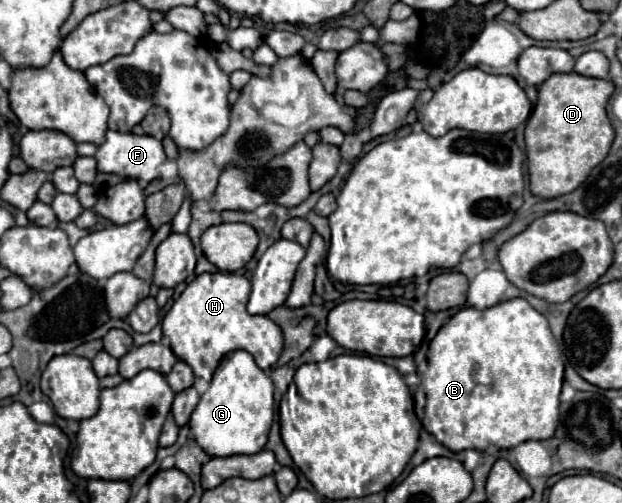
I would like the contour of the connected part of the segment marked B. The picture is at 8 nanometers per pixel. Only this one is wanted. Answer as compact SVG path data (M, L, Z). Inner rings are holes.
M509 299L503 301L499 305L493 305L491 309L485 311L477 311L471 307L463 307L459 313L455 313L447 325L443 325L439 329L439 333L435 335L435 339L429 345L429 351L426 351L427 361L429 361L429 369L427 375L423 377L423 381L419 380L419 385L423 385L425 393L427 393L427 405L425 405L425 417L423 417L423 427L439 441L443 443L449 451L459 453L465 449L477 449L477 451L485 451L487 445L497 445L499 449L511 449L521 445L523 441L529 439L549 439L553 437L553 433L560 421L560 393L561 385L563 385L563 368L565 363L562 358L561 351L557 347L557 341L549 329L547 319L535 311L525 299Z

